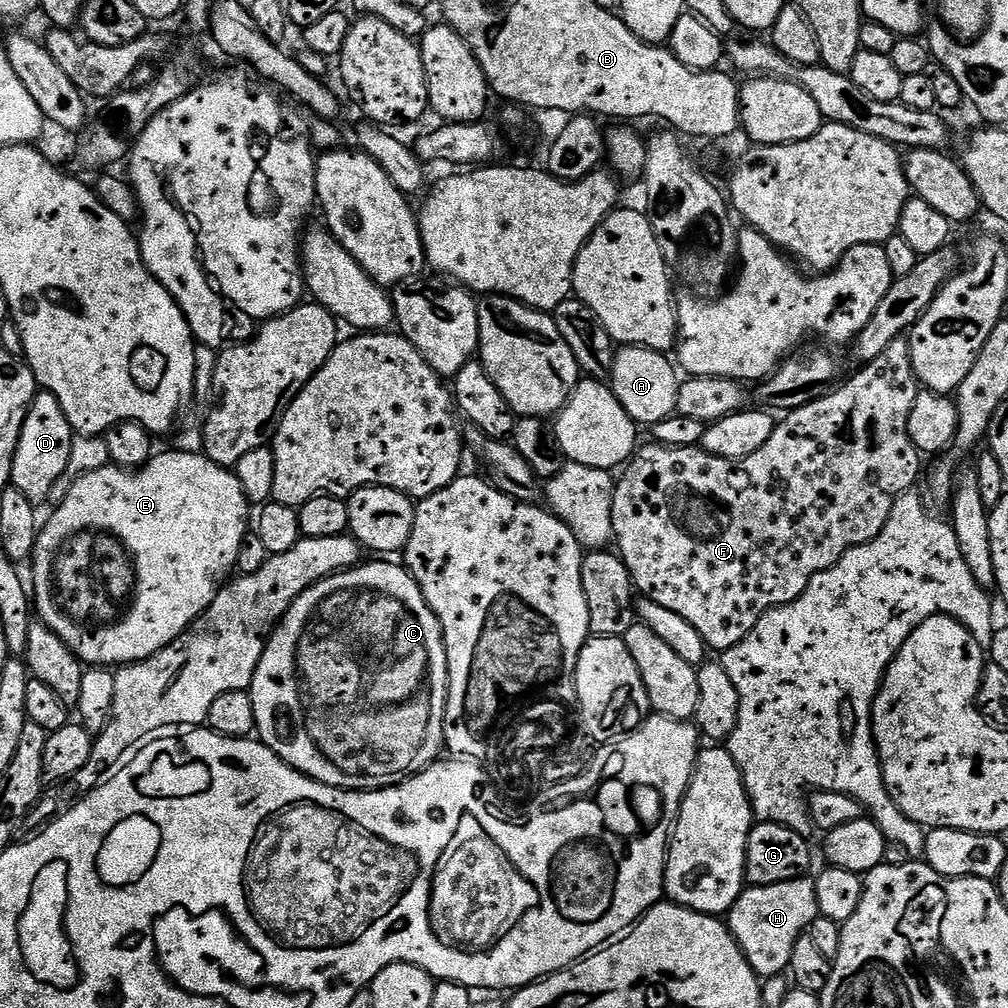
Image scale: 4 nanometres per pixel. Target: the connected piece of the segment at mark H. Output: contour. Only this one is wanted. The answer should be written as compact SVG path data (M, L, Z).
M801 878L770 886L745 887L726 914L726 923L756 975L767 978L788 972L794 942L807 933L819 915L815 879Z

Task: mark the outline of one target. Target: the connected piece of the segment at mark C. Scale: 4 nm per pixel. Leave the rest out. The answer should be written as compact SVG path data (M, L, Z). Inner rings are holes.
M376 558L373 560L376 560L373 564L361 562L354 568L346 568L343 572L336 572L334 575L326 577L325 580L319 580L314 586L307 588L304 593L288 607L286 614L281 618L280 623L277 624L275 632L272 633L270 643L264 647L264 653L256 667L256 673L252 679L252 687L250 689L252 701L254 702L256 732L262 743L264 743L267 748L272 749L284 763L289 764L291 768L298 769L302 775L308 776L311 780L317 780L318 782L329 784L335 788L347 788L349 790L375 790L391 785L401 778L407 778L422 771L423 768L427 768L429 764L433 763L433 761L441 755L442 749L444 748L444 707L446 706L446 698L448 697L448 663L446 662L446 646L444 645L444 635L440 629L440 623L434 614L434 610L430 610L430 606L418 586L418 582L408 573L403 563L396 562L396 564L387 564L387 562L384 561L387 559L384 558Z

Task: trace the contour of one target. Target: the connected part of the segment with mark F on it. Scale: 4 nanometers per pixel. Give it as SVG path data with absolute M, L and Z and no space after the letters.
M901 338L890 342L874 362L863 365L845 382L841 388L833 387L829 396L821 400L809 399L800 408L793 408L783 421L777 423L776 429L766 438L766 446L754 450L746 458L731 460L718 458L704 451L703 447L672 448L669 444L648 442L641 447L619 473L614 490L614 510L612 511L612 534L618 555L623 560L626 570L632 576L635 591L645 600L658 602L658 606L666 606L666 610L674 610L674 614L686 618L698 634L702 634L704 643L713 653L722 654L736 644L741 644L758 626L758 622L771 608L780 608L799 598L806 586L819 572L825 572L830 566L837 564L854 546L865 544L868 540L878 538L882 526L890 518L890 510L903 492L909 491L912 484L920 476L920 460L922 454L914 446L910 438L908 423L910 422L910 406L914 406L914 398L922 390L916 379L914 366L910 358L910 346L907 339Z

